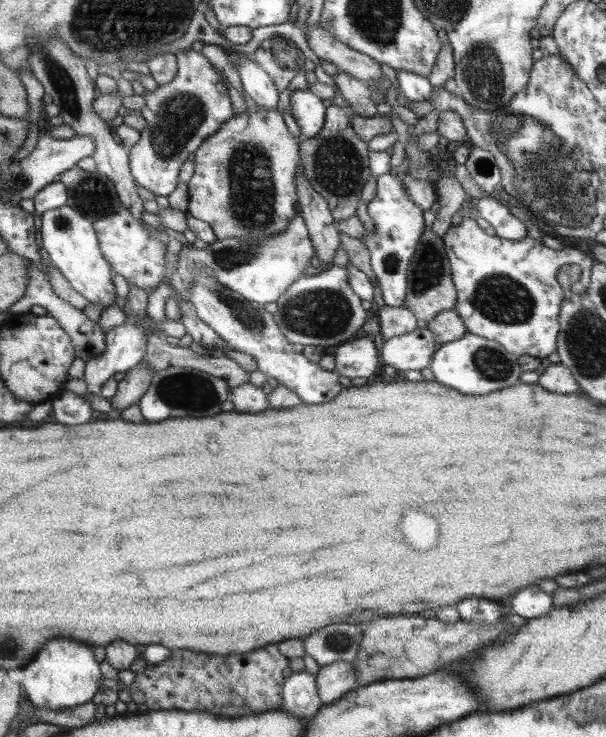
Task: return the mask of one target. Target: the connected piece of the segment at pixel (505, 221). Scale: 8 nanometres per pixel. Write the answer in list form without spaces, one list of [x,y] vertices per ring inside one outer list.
[[[493,194],[493,198],[483,195],[476,200],[477,211],[483,220],[487,220],[495,228],[498,237],[503,239],[522,240],[527,237],[528,231],[522,220],[508,210],[505,201]]]

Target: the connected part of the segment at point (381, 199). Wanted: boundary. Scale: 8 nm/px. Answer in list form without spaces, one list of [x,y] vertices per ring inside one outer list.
[[[389,172],[377,177],[376,196],[367,205],[370,218],[376,226],[375,232],[367,231],[363,242],[371,254],[371,269],[382,290],[387,306],[402,307],[408,297],[408,268],[424,233],[424,211],[408,197],[404,182]]]

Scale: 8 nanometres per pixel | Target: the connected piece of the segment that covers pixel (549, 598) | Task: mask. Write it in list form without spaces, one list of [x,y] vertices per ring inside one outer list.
[[[537,584],[520,589],[511,598],[511,609],[525,619],[541,617],[550,612],[553,606],[553,596],[544,592]]]

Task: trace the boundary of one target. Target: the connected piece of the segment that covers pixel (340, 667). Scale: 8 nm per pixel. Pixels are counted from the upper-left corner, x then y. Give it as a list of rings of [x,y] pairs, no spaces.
[[[346,661],[321,666],[317,673],[319,697],[324,705],[338,702],[359,686],[357,667]]]

